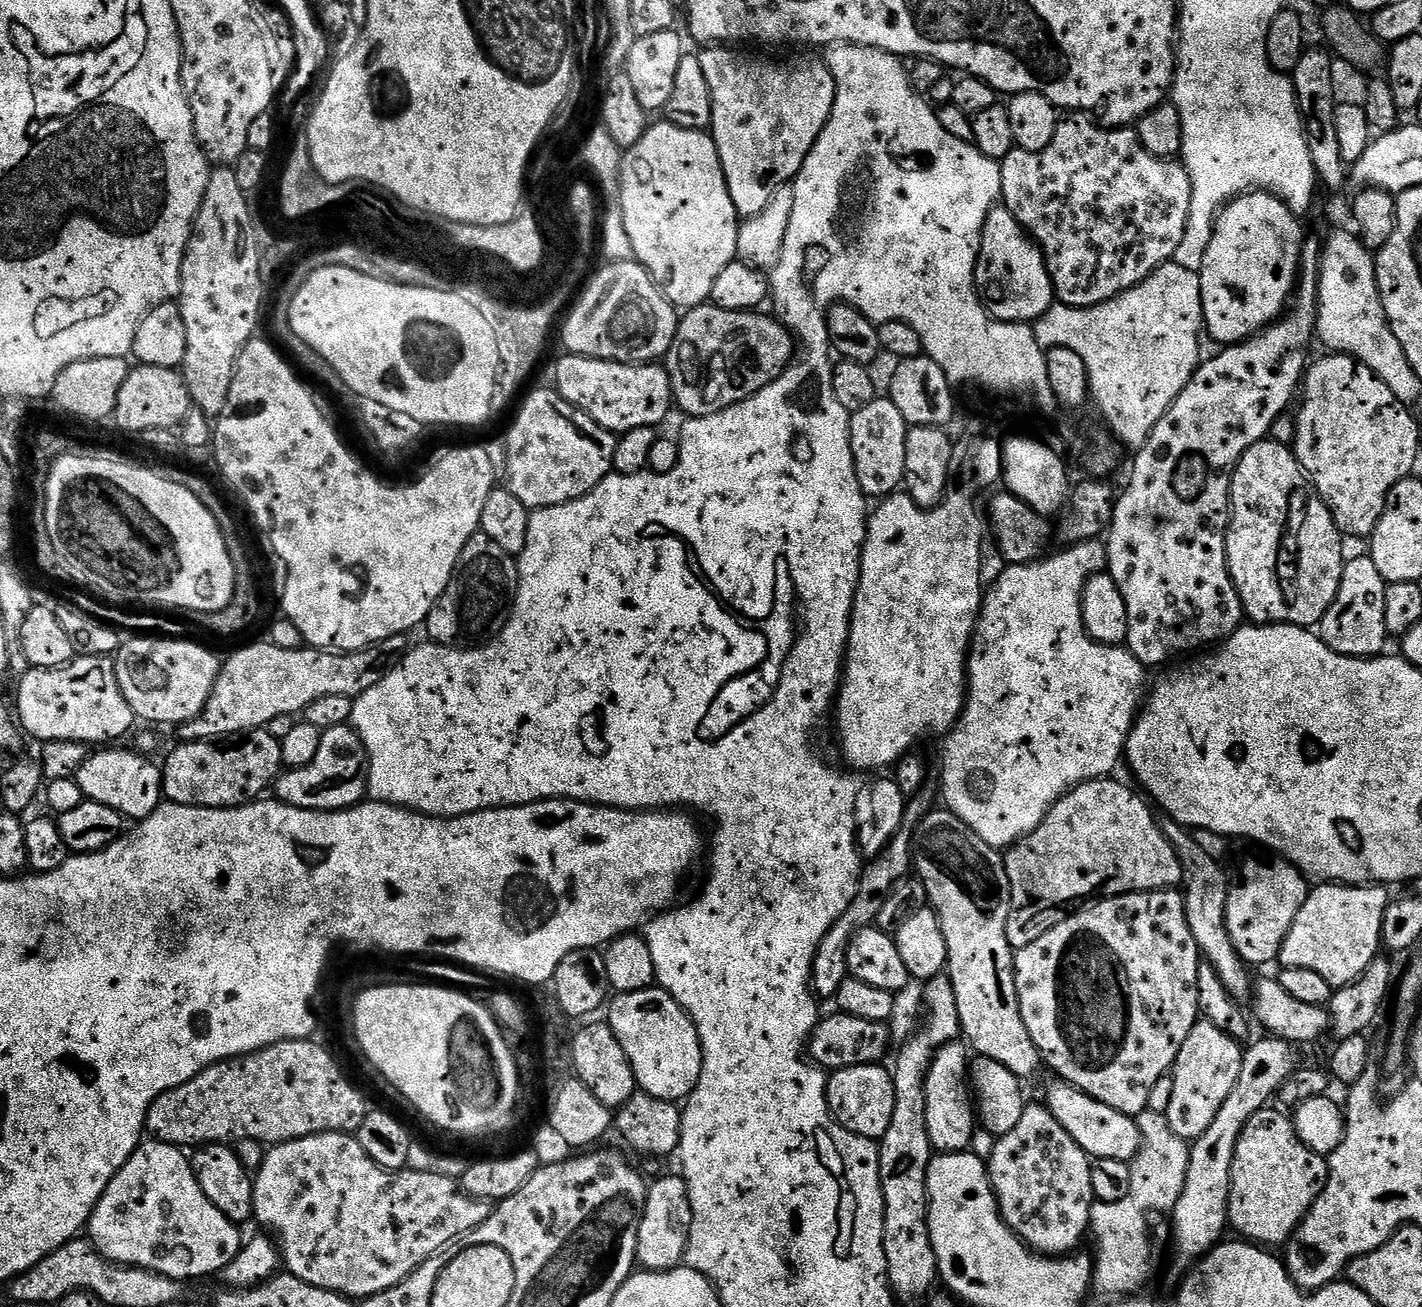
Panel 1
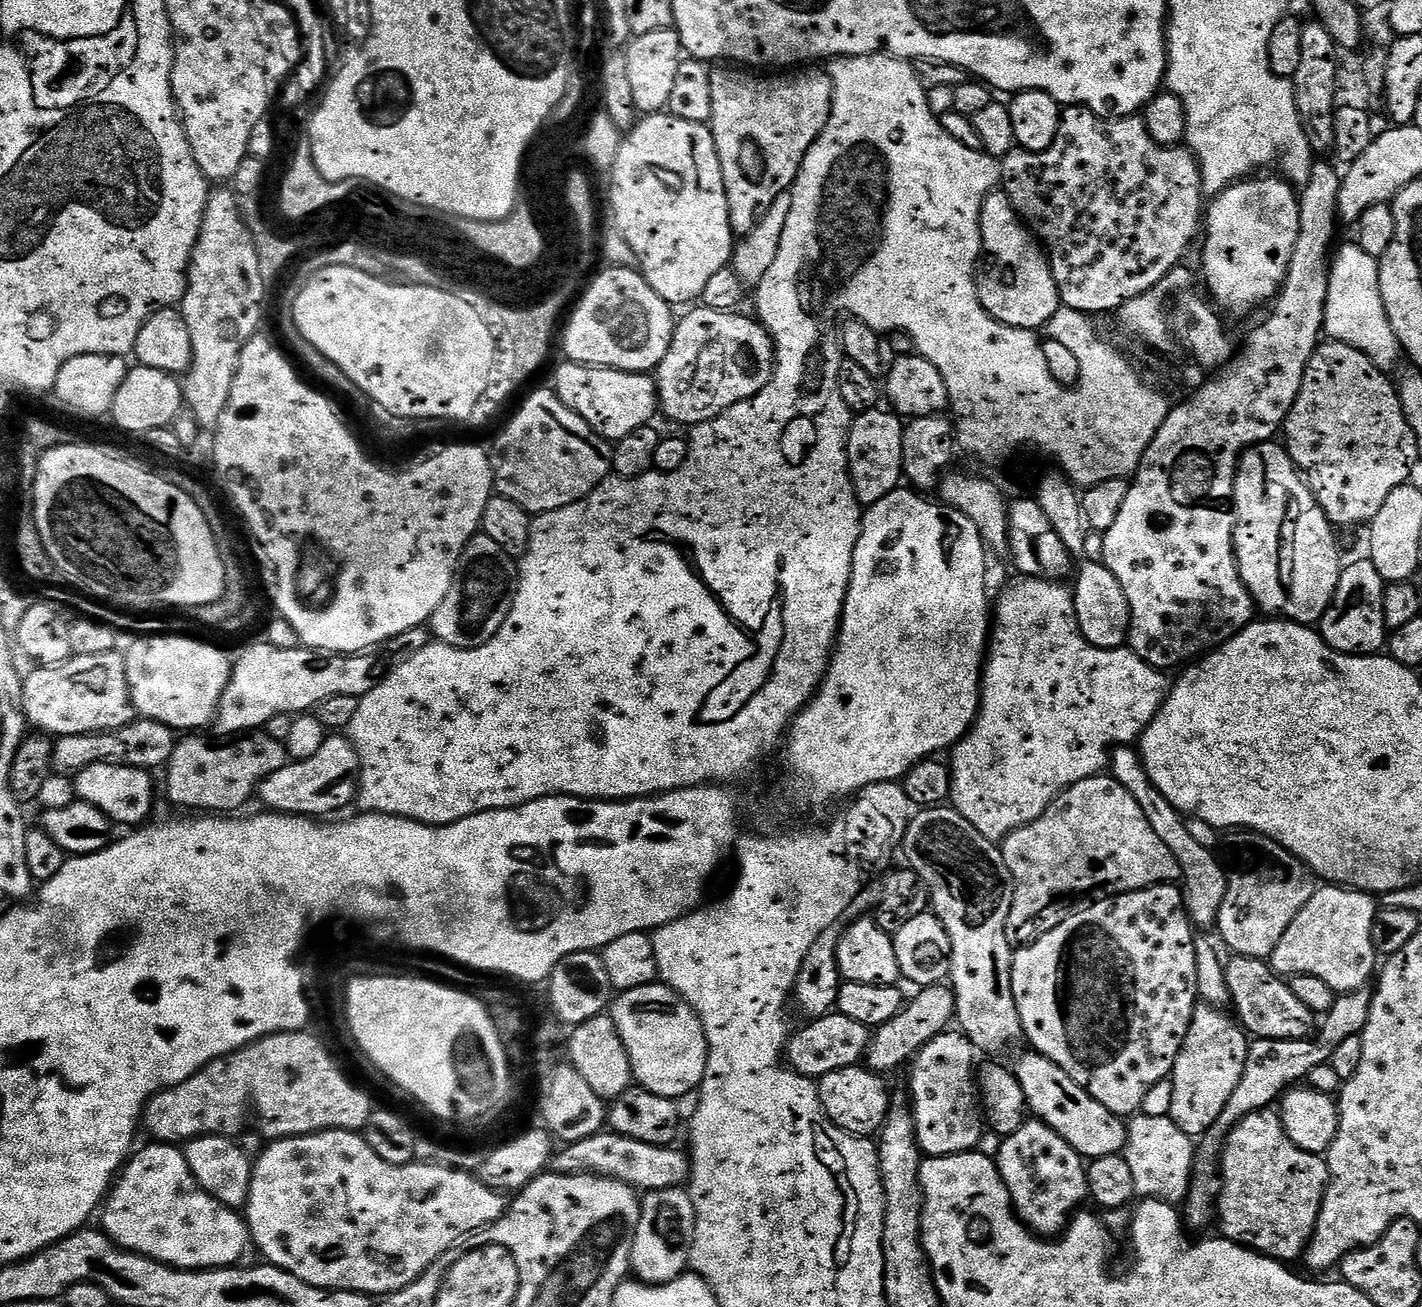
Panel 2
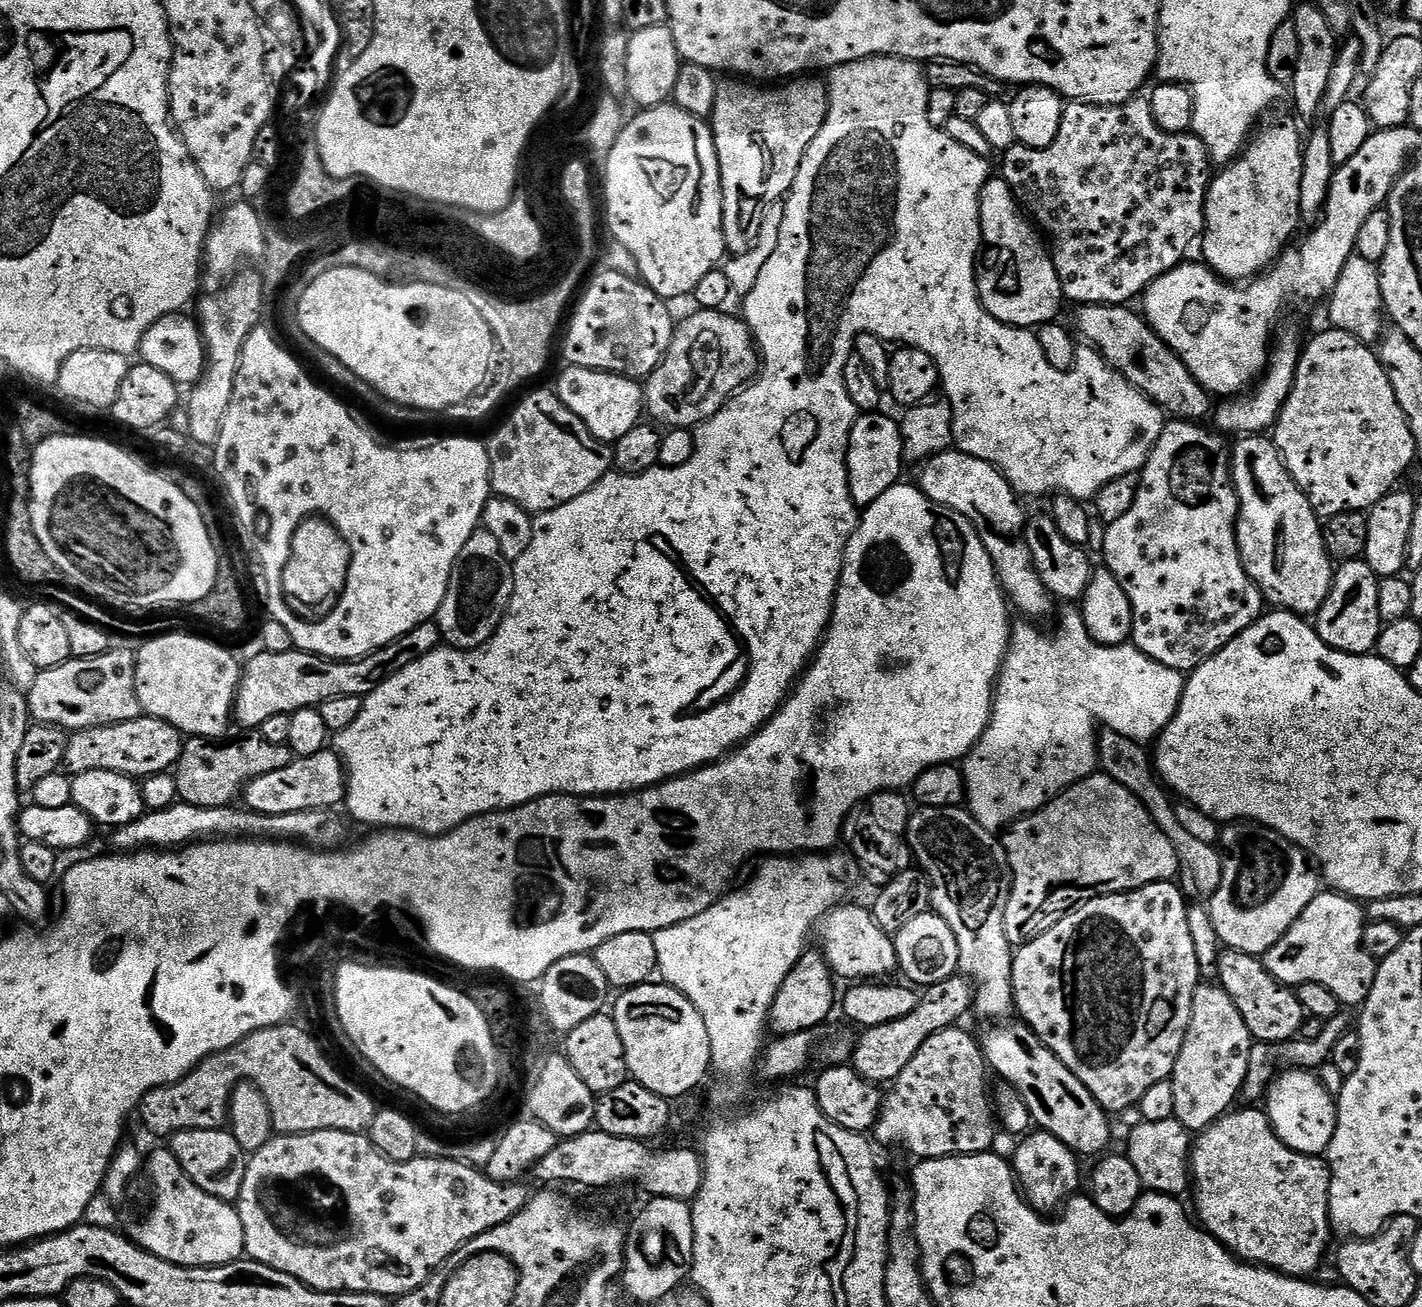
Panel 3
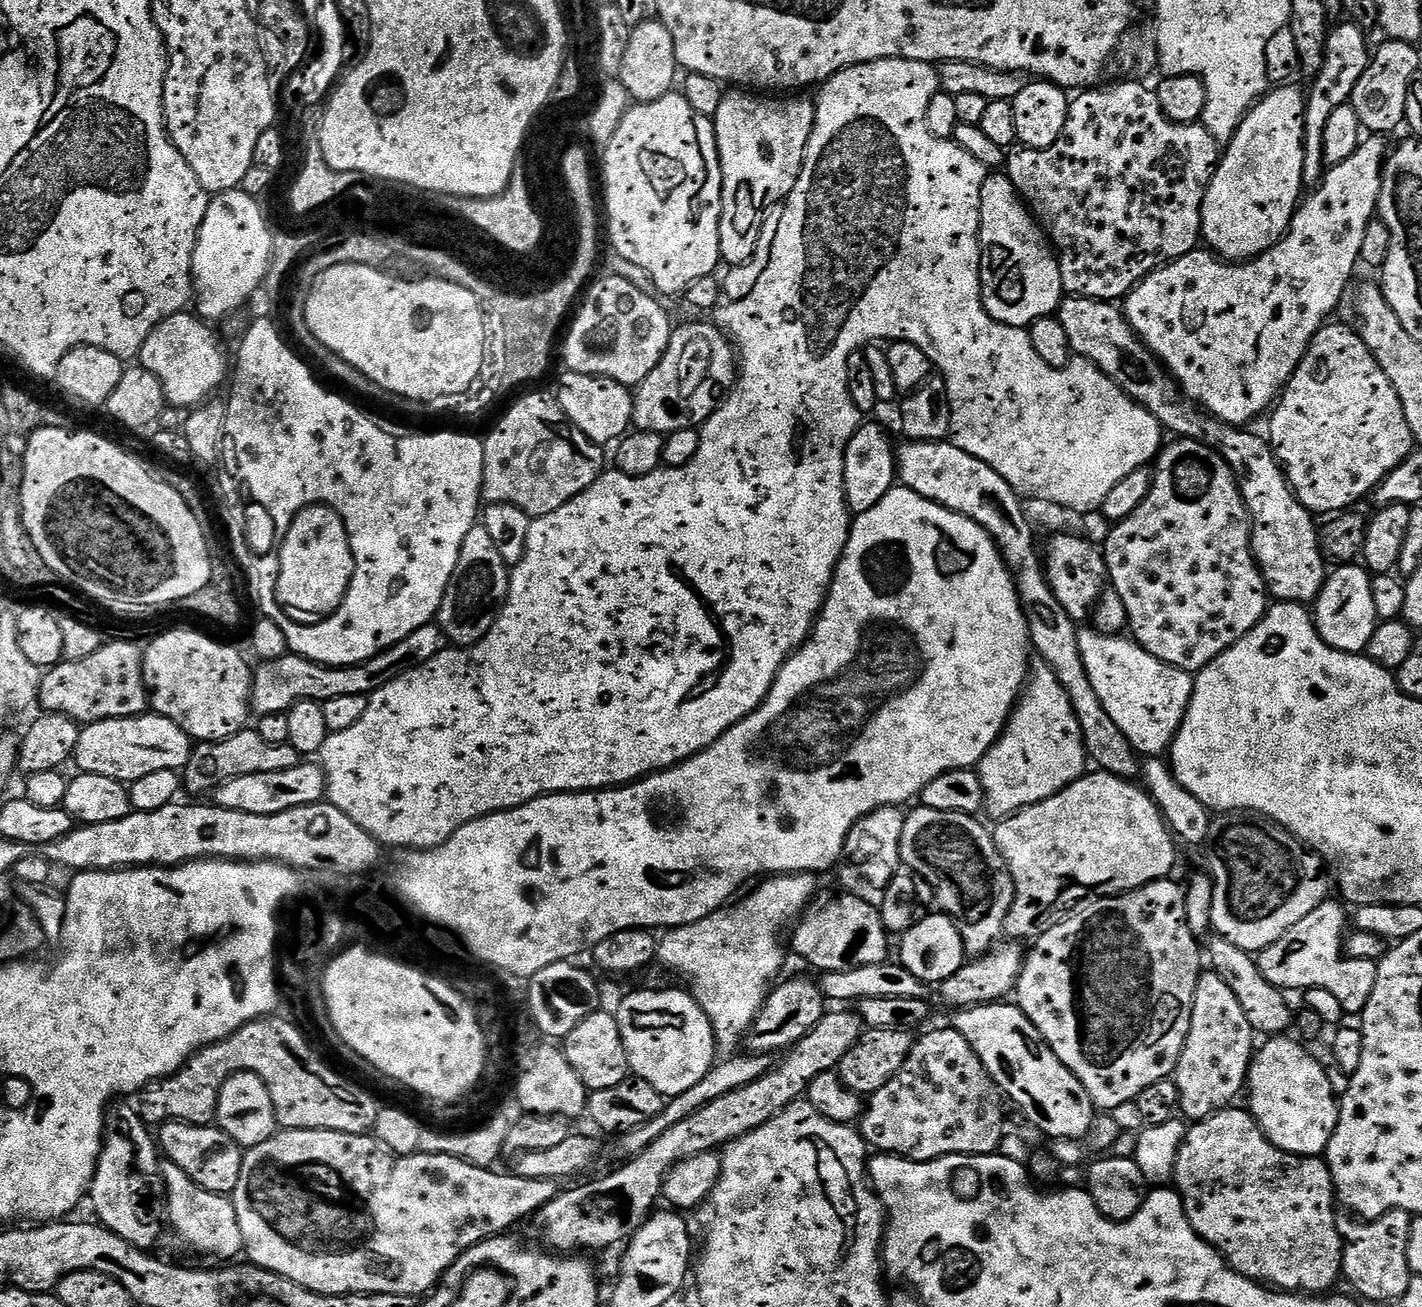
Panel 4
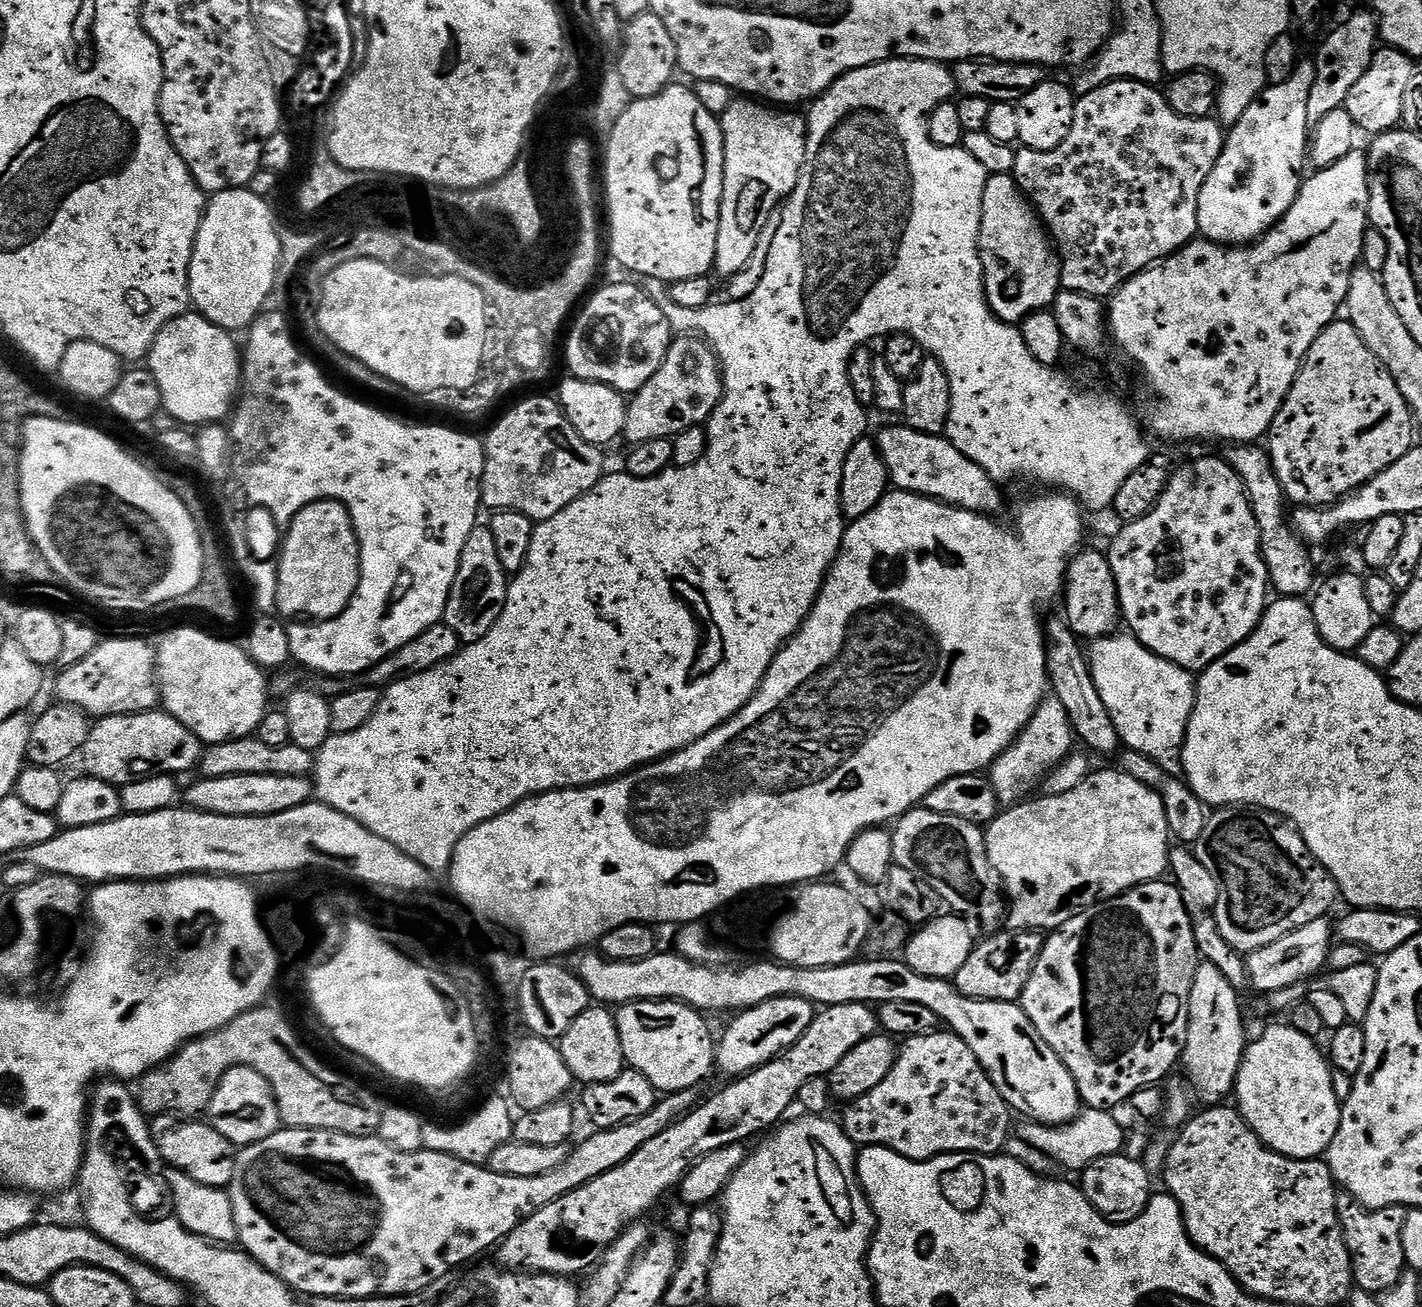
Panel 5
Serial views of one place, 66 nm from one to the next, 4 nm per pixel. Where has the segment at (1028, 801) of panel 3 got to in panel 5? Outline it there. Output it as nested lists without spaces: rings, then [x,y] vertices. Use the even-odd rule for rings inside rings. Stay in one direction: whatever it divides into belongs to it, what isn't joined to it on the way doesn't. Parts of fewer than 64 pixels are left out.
[[[1113,634],[1091,641],[1090,663],[1094,686],[1106,702],[1106,710],[1114,718],[1121,741],[1131,751],[1142,754],[1170,775],[1179,777],[1184,771],[1180,755],[1184,749],[1190,714],[1196,701],[1193,673],[1162,658],[1142,646],[1131,634]],[[1055,698],[1045,699],[1040,709],[1030,718],[1028,725],[1021,730],[1015,742],[1009,748],[1005,748],[996,761],[993,762],[990,769],[990,779],[994,790],[998,794],[1001,805],[1011,806],[1017,802],[1023,801],[1025,798],[1031,797],[1035,788],[1039,789],[1045,781],[1045,777],[1052,769],[1056,768],[1063,760],[1067,759],[1073,751],[1074,733],[1072,724],[1068,721],[1066,710],[1062,706],[1062,702]]]

